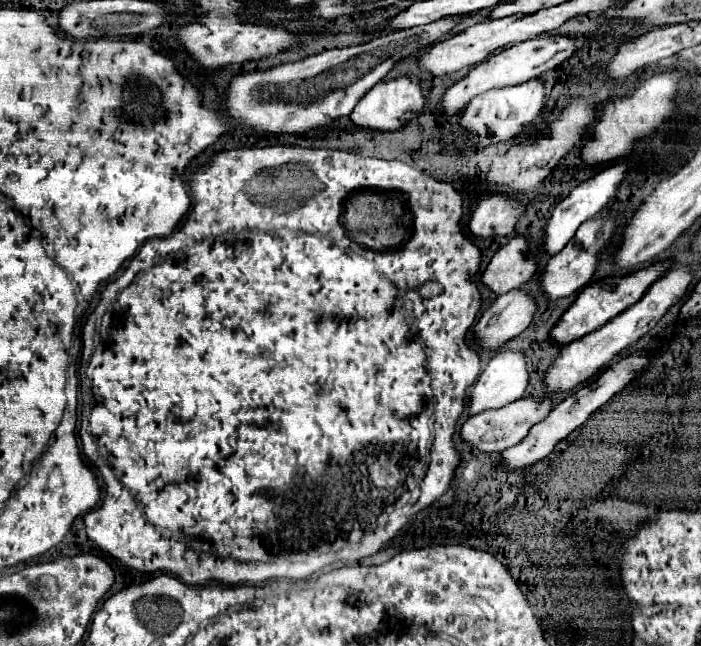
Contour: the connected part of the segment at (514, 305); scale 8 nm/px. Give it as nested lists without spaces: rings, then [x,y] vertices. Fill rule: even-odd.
[[[511,290],[497,296],[497,300],[483,312],[475,324],[475,336],[481,346],[495,350],[513,336],[521,334],[537,310],[535,298],[527,290]]]

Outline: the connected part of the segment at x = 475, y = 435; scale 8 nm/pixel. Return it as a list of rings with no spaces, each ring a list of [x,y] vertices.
[[[523,396],[499,410],[487,410],[481,412],[479,416],[471,416],[463,428],[461,428],[461,438],[465,442],[469,442],[471,446],[477,446],[483,452],[501,452],[507,450],[515,444],[519,444],[523,440],[523,436],[531,430],[531,426],[535,426],[539,420],[545,420],[547,412],[551,412],[553,408],[553,398],[531,398],[531,396]]]

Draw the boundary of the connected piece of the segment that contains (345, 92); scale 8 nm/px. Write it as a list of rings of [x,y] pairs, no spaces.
[[[467,14],[445,16],[443,20],[435,20],[425,26],[383,32],[365,44],[341,50],[325,50],[321,54],[275,66],[265,72],[241,74],[231,82],[225,114],[239,126],[271,132],[305,132],[327,126],[335,118],[351,114],[359,98],[377,82],[385,80],[397,62],[429,48],[431,44],[437,44],[439,40],[449,38],[449,32],[467,18]]]

